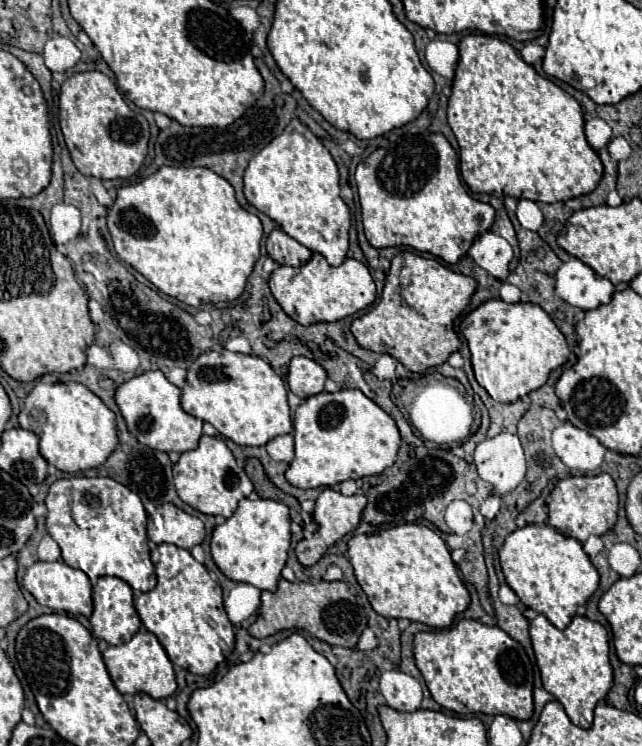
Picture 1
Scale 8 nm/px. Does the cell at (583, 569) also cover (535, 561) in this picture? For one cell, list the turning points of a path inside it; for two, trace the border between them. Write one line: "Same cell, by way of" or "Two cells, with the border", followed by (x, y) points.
Same cell, by way of (562, 559)

